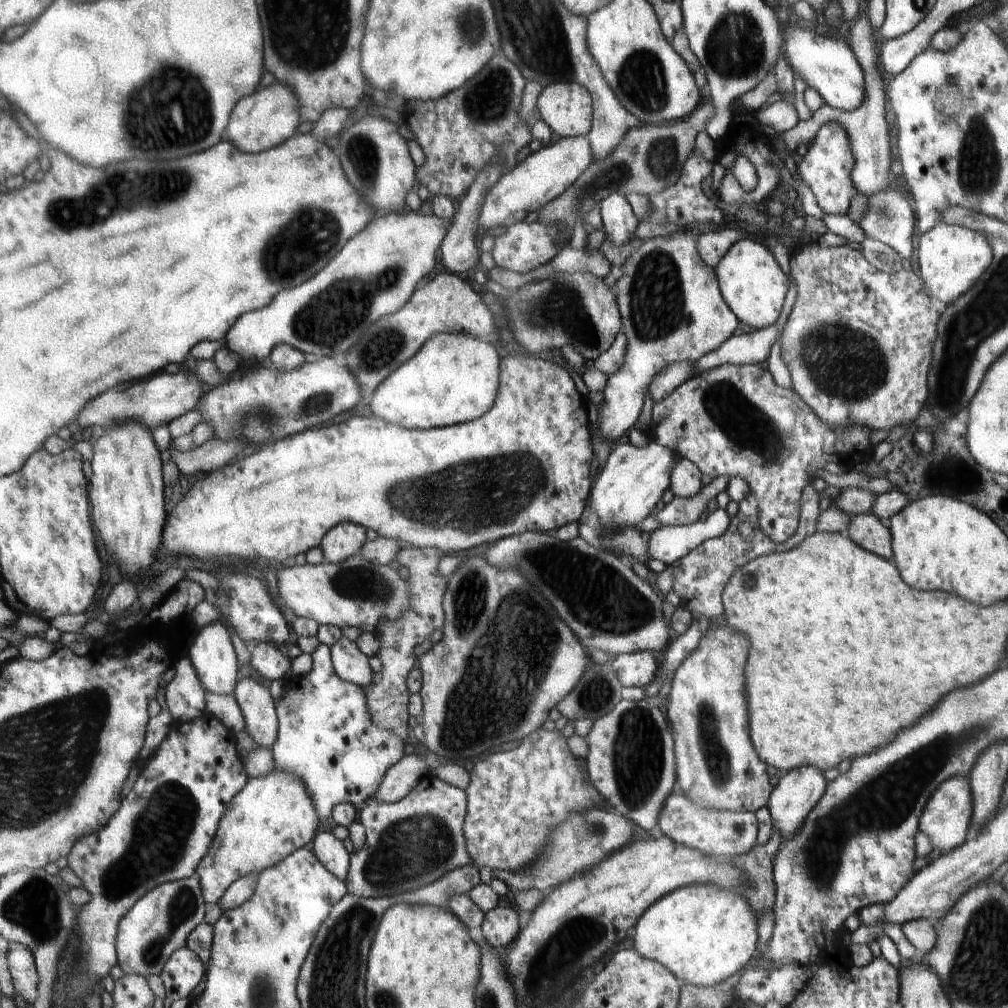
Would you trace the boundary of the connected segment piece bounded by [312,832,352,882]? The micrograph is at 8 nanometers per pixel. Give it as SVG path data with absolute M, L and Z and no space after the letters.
M322 832L314 838L312 850L324 864L326 870L332 872L342 882L349 877L351 854L346 850L343 842L330 832Z

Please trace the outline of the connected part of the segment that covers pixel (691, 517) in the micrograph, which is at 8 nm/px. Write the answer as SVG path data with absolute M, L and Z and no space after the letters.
M730 476L716 478L707 486L703 486L702 490L692 498L674 497L654 515L654 520L660 527L694 524L706 510L710 498L718 497L720 492L726 490L730 479Z

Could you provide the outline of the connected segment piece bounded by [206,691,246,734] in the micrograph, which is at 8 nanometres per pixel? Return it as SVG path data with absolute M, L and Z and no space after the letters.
M206 691L206 695L207 712L209 714L212 714L216 719L220 719L230 730L234 730L234 734L246 728L244 714L242 714L242 710L240 710L240 706L233 695L212 694L209 691Z

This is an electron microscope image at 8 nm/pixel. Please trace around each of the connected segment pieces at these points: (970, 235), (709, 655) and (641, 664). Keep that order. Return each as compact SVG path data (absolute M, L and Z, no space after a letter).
M941 223L934 229L920 234L918 240L918 266L921 279L931 298L936 298L946 305L952 305L960 297L973 289L986 268L992 262L992 248L986 236L968 227Z
M723 622L711 626L704 634L696 650L688 654L678 666L668 702L664 706L670 718L670 732L677 748L677 786L684 790L698 806L710 810L731 812L752 812L769 805L773 787L766 772L767 764L762 762L749 735L748 699L744 682L744 666L748 656L748 640L730 630Z
M647 651L620 653L611 662L622 687L646 687L656 674L656 660Z

